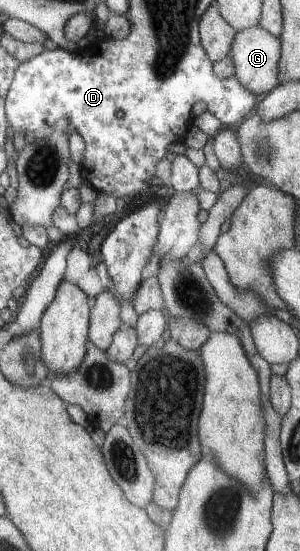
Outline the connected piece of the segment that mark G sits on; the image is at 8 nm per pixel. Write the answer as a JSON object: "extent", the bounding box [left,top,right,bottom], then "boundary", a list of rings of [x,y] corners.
{"extent":[229,25,280,96],"boundary":[[[259,25],[237,31],[231,42],[229,55],[234,63],[234,78],[248,92],[258,96],[272,90],[278,82],[278,58],[280,58],[280,41]]]}

